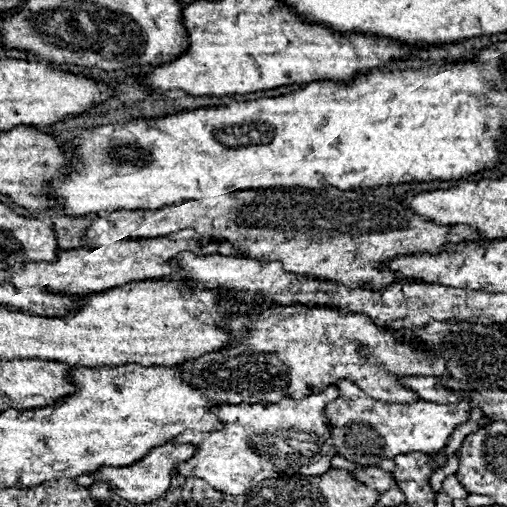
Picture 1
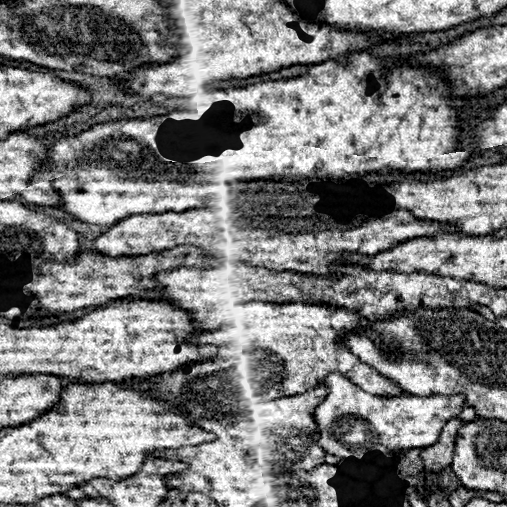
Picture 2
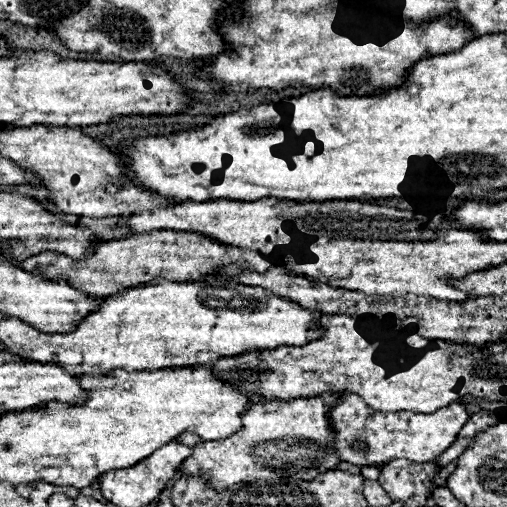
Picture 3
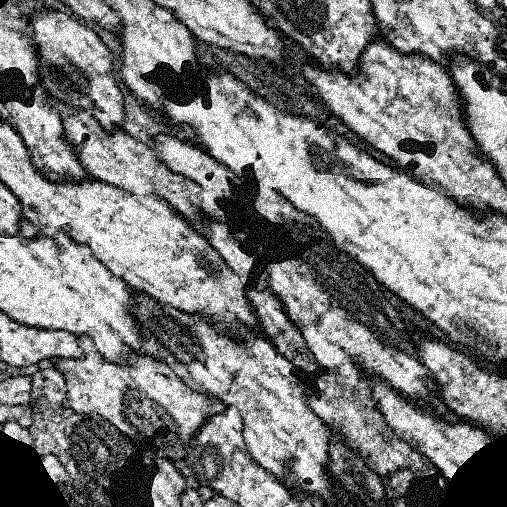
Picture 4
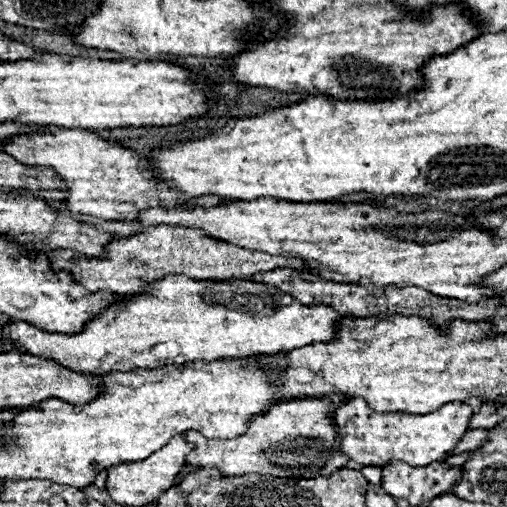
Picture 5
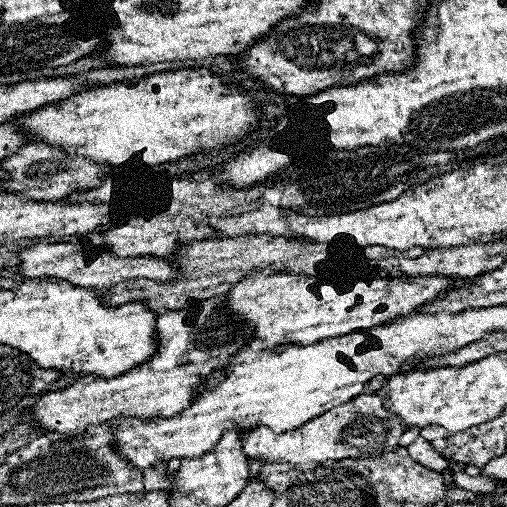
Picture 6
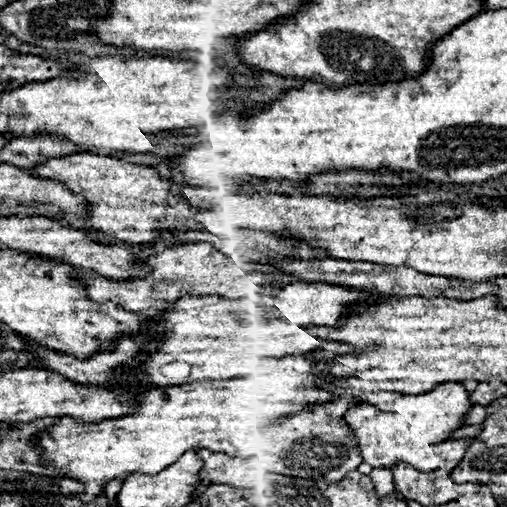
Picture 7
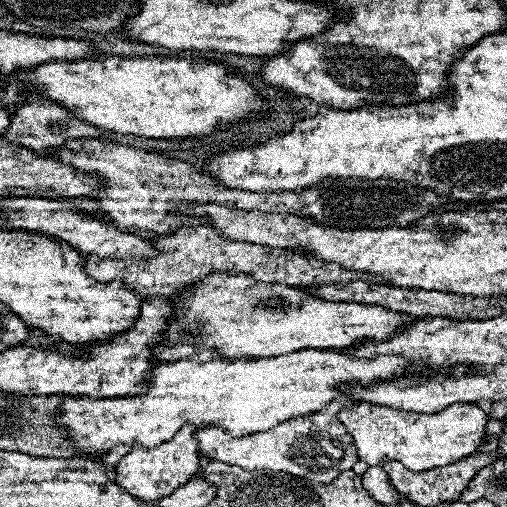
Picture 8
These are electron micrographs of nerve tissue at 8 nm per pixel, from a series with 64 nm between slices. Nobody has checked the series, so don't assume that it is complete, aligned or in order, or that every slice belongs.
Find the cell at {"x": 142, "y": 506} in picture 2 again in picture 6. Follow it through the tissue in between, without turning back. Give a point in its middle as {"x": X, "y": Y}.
{"x": 205, "y": 483}

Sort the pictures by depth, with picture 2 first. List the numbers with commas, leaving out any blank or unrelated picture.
2, 1, 4, 3, 5, 7, 8, 6

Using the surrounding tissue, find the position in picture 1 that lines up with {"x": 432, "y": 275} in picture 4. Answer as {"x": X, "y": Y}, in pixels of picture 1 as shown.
{"x": 405, "y": 151}

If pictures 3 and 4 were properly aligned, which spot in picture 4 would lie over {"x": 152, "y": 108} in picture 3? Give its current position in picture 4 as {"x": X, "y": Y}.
{"x": 266, "y": 79}

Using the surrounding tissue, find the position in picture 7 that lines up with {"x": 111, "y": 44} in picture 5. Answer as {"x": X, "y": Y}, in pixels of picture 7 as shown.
{"x": 103, "y": 42}

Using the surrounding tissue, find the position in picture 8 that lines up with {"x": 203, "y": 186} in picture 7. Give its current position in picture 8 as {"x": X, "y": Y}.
{"x": 209, "y": 188}

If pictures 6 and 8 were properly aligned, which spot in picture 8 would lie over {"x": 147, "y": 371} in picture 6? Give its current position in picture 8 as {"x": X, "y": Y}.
{"x": 124, "y": 345}

